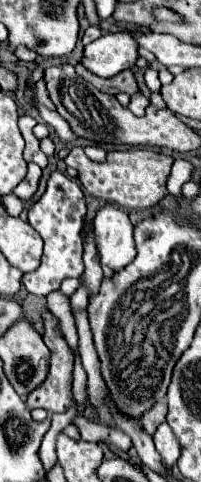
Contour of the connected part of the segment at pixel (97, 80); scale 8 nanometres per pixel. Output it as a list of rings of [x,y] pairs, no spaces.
[[[76,64],[76,72],[86,82],[94,84],[100,92],[106,92],[106,94],[112,94],[112,96],[116,96],[120,92],[126,92],[128,96],[134,96],[138,92],[138,84],[136,84],[130,70],[124,70],[124,72],[116,74],[116,76],[112,76],[112,78],[100,78],[100,76],[92,74],[88,68],[84,68],[82,64]]]

